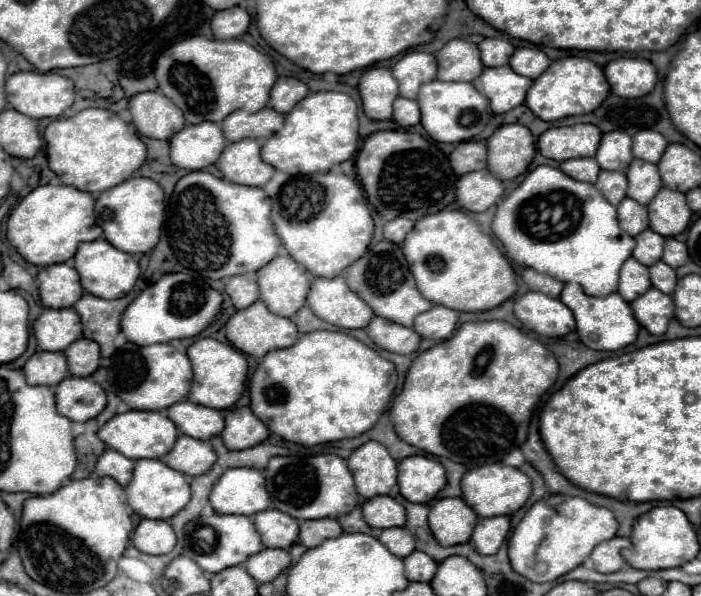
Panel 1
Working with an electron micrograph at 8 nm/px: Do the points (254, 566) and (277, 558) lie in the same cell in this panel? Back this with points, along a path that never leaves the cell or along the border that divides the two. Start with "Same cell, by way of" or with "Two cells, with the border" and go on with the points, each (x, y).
Same cell, by way of (263, 559)

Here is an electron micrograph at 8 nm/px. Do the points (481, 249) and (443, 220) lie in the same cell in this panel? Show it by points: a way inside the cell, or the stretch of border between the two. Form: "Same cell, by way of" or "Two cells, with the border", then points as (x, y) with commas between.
Same cell, by way of (460, 239)

